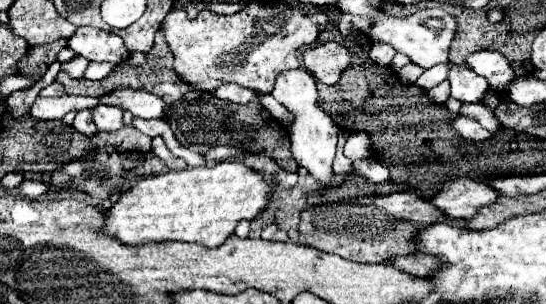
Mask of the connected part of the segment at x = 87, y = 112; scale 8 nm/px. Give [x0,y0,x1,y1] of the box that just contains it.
[73,109,99,137]

